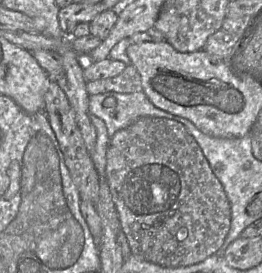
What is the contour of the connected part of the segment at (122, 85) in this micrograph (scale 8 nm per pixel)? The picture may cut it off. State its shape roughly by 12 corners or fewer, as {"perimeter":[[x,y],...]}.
{"perimeter":[[132,64],[115,77],[87,82],[89,95],[143,90]]}

